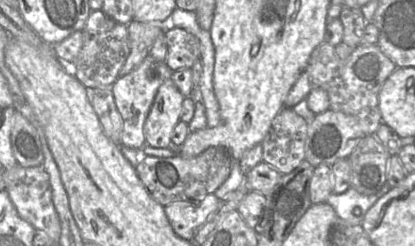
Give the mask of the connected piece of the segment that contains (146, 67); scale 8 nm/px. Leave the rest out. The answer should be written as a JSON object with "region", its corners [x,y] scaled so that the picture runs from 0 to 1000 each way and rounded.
{"region":[[[357,220],[333,272],[306,305],[287,309],[272,337],[267,366],[277,427],[296,492],[294,589],[318,606],[337,606],[349,589],[349,488],[383,354],[395,329],[412,317],[414,297],[417,289],[412,289],[398,248],[381,248]]]}

